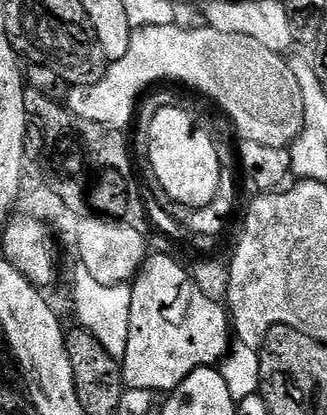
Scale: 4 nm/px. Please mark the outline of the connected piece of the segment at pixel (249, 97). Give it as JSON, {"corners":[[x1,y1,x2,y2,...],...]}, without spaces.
{"corners":[[154,25,153,27,137,27,132,32,130,37,130,49,126,49,126,57,115,60,109,66,108,71,102,77,102,81,98,81,94,85,89,87,73,87,67,93,68,100,66,100,66,106,68,110,72,111,80,118,84,118,86,121,94,121,99,125,104,125,108,127,115,127,119,129,127,128,127,123,133,122,132,114,136,111,136,98,147,89,151,83,160,83,163,79,173,79,176,83,185,83,188,87,193,87,196,91,201,91,208,99,213,99,226,114,232,118,232,123,236,126,236,131,240,134,239,138,241,140,248,140,250,142,257,142,260,145,266,146,276,146,289,148,292,143,298,137,300,133,303,132,303,97,302,89,300,87,299,74,292,72,292,67,287,63,285,56,278,51,271,51,266,49,266,45,258,45,258,41,254,41,254,37,242,37,241,35,235,35,234,33,218,33,218,29,207,25,201,25,197,31,187,31,186,28,180,27,181,25]]}

